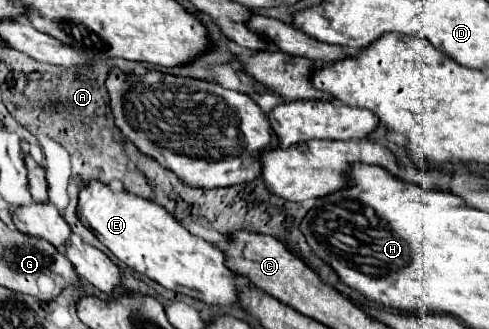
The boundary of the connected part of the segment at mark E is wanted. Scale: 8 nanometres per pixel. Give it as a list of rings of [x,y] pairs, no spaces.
[[[91,181],[87,187],[81,189],[79,193],[79,205],[77,205],[77,215],[79,221],[125,265],[129,265],[133,271],[147,275],[149,279],[157,281],[165,289],[171,289],[181,295],[189,295],[193,299],[199,299],[207,305],[239,305],[239,287],[247,285],[251,287],[251,281],[235,271],[231,271],[225,265],[225,253],[215,247],[213,243],[189,233],[165,207],[141,199],[133,193],[113,193],[105,183]]]

